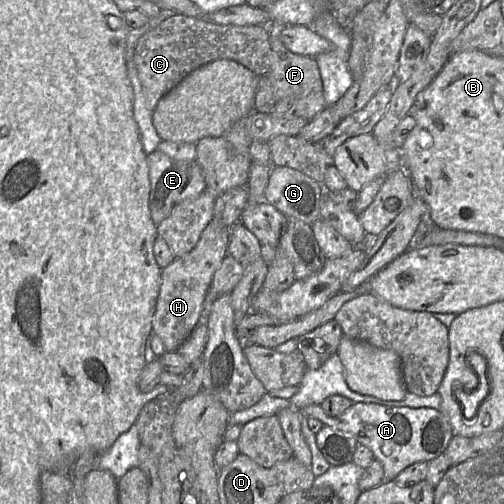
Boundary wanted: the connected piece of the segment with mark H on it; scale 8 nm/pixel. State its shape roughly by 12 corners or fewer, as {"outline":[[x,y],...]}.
{"outline":[[213,217],[161,269],[152,334],[176,351],[202,320],[229,229]]}

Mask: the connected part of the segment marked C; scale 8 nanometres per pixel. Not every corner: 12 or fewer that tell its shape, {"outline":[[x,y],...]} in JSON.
{"outline":[[168,17],[134,61],[153,112],[189,73],[219,59],[268,74],[266,25]]}

